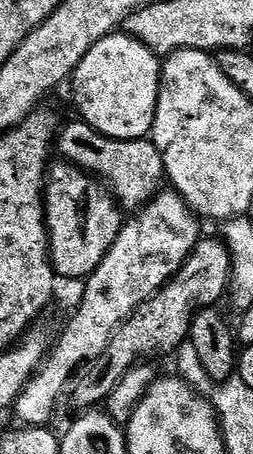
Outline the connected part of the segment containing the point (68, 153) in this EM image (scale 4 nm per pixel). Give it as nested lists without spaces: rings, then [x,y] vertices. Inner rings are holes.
[[[74,120],[70,126],[65,126],[55,138],[55,146],[61,149],[61,154],[78,171],[92,176],[94,179],[102,178],[114,199],[119,203],[120,209],[140,211],[149,204],[160,191],[160,182],[164,179],[164,166],[161,153],[157,146],[147,138],[131,140],[115,140],[103,136],[97,130],[92,130],[88,124]]]

